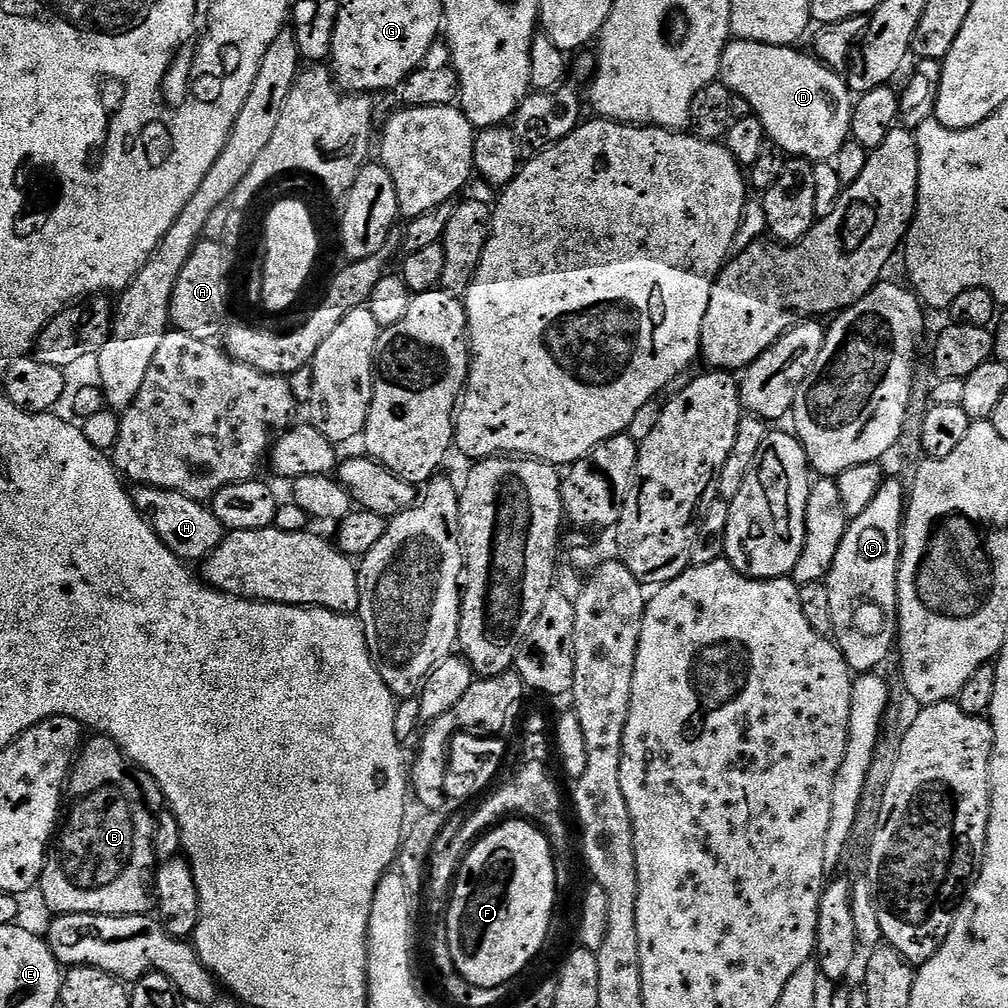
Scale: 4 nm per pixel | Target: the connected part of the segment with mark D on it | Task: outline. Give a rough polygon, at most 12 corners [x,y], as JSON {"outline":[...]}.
{"outline":[[733,39],[723,83],[781,153],[832,162],[854,93],[815,55]]}

